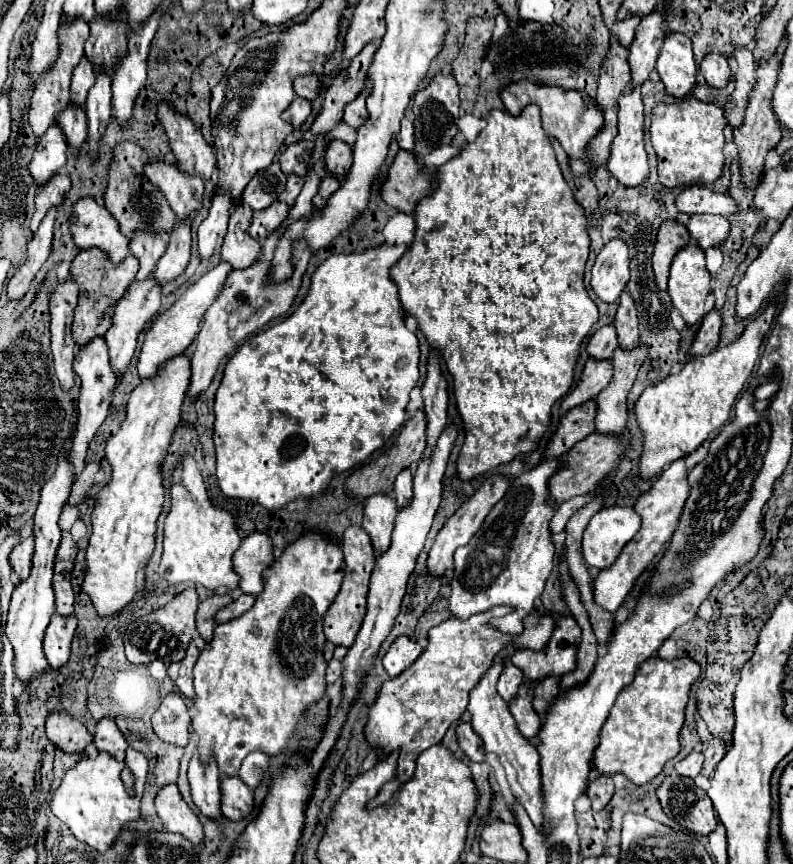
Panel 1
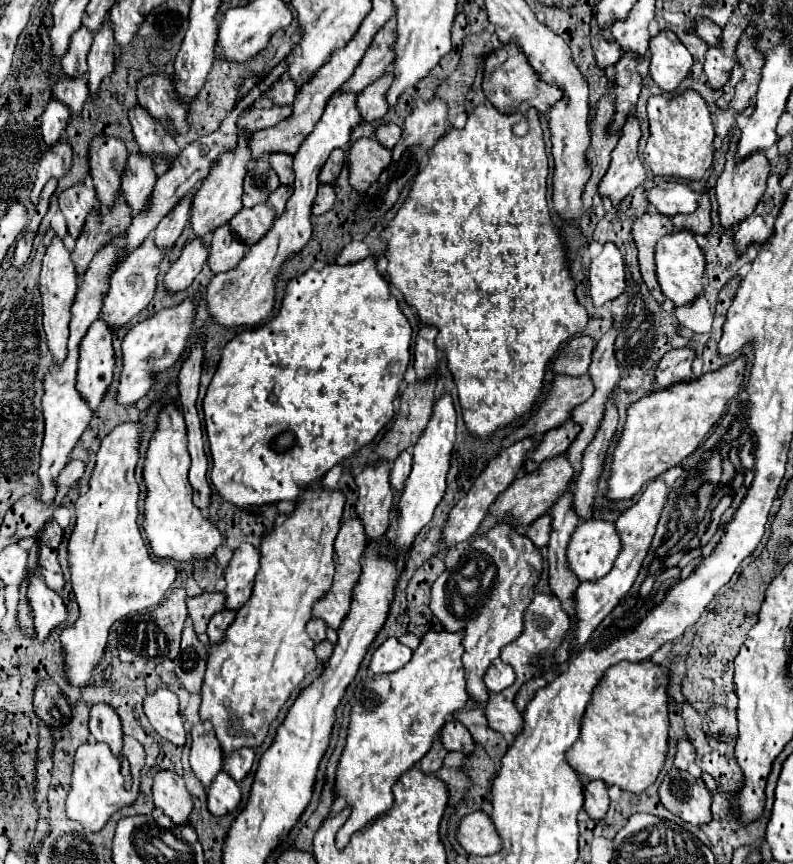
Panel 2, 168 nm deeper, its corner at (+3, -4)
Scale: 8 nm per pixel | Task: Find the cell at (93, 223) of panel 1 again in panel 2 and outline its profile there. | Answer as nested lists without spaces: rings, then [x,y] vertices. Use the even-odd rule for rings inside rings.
[[[83,182],[63,190],[63,194],[59,194],[59,208],[61,212],[65,214],[65,220],[67,220],[67,232],[77,238],[83,224],[85,224],[85,218],[89,216],[89,212],[93,208],[99,208],[99,200],[97,200],[97,194],[95,194],[95,188],[91,186],[85,186]]]

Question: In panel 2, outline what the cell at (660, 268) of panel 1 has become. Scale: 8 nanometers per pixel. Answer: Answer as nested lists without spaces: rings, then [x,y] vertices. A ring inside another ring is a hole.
[[[645,212],[645,214],[641,214],[641,218],[637,218],[637,222],[633,222],[633,240],[635,240],[637,252],[639,252],[637,258],[639,258],[641,278],[659,304],[665,302],[665,296],[661,294],[661,288],[659,288],[659,282],[655,276],[653,254],[655,254],[657,238],[663,238],[673,232],[675,232],[675,228],[671,224],[671,218],[665,218],[665,214]]]

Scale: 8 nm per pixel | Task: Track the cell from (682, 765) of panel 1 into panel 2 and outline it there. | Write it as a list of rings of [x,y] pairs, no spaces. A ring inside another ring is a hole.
[[[681,738],[677,742],[677,754],[675,754],[675,768],[687,770],[687,766],[695,760],[695,748],[687,738]]]

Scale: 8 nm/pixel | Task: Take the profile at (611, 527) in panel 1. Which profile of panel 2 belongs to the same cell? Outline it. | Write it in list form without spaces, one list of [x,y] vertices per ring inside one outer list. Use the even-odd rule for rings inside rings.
[[[585,520],[573,532],[567,546],[569,570],[579,582],[603,578],[621,550],[621,540],[613,522]]]

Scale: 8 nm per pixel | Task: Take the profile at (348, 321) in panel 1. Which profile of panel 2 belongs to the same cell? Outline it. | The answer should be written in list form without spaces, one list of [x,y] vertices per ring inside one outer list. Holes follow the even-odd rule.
[[[373,256],[361,262],[355,262],[355,264],[345,264],[345,266],[327,264],[323,270],[309,268],[305,274],[287,280],[285,298],[281,302],[277,316],[273,316],[269,322],[265,322],[259,328],[237,334],[233,340],[227,342],[227,346],[223,348],[219,366],[215,370],[215,376],[203,400],[205,430],[207,430],[207,440],[209,440],[209,452],[213,458],[211,482],[215,490],[219,492],[219,496],[235,506],[251,506],[251,504],[261,506],[261,504],[271,504],[279,500],[295,500],[303,488],[315,484],[315,480],[321,480],[335,464],[343,462],[355,450],[369,444],[395,414],[393,400],[399,392],[405,370],[409,366],[409,346],[411,346],[411,326],[407,318],[403,316],[403,312],[399,310],[397,298],[389,294],[387,280],[377,274]]]

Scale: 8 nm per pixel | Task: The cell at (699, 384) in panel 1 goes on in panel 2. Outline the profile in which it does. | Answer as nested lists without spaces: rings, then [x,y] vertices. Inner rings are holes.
[[[737,358],[717,372],[703,374],[695,382],[681,382],[667,390],[655,390],[629,406],[623,432],[613,450],[605,498],[613,502],[629,500],[643,488],[643,484],[653,482],[669,468],[679,466],[681,460],[687,458],[717,426],[727,402],[737,396],[739,386],[743,384],[743,374],[745,360]]]

